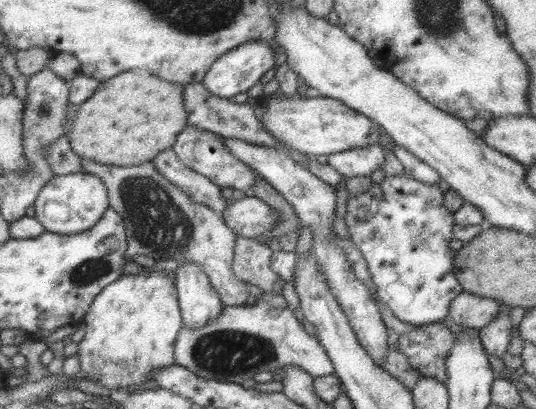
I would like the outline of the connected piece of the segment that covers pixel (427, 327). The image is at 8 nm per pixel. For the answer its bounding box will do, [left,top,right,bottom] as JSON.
[397,322,457,383]

